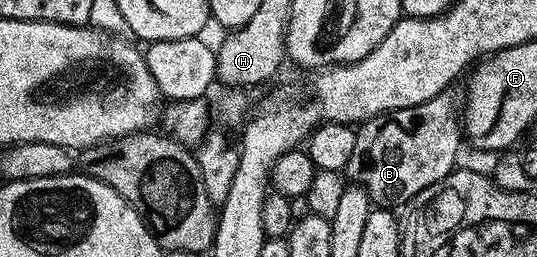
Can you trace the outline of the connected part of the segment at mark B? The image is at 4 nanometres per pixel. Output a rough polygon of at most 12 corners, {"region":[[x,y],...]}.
{"region":[[448,93],[360,123],[347,175],[377,208],[452,173]]}

